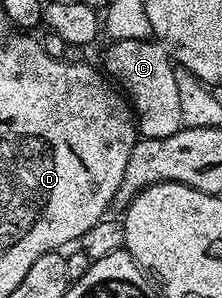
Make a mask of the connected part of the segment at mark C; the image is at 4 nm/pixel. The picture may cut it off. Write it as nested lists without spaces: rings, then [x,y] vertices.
[[[119,38],[109,47],[104,63],[105,72],[125,89],[141,138],[166,138],[183,128],[182,89],[178,87],[177,70],[165,46],[152,39]]]

